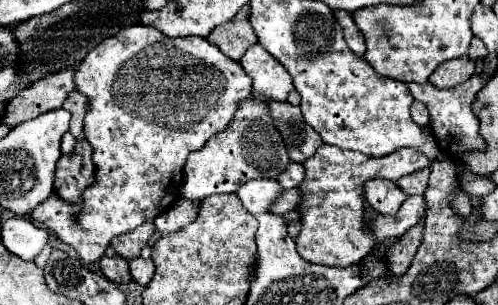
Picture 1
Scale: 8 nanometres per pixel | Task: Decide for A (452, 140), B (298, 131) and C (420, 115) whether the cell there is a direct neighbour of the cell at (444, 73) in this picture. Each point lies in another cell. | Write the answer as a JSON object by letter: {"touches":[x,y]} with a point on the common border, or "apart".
{"A":{"touches":[448,88]},"B":"apart","C":"apart"}

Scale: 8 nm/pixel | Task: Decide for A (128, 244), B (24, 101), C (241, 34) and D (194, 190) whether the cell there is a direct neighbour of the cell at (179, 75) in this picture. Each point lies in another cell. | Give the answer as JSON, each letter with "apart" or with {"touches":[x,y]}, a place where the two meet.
{"A":{"touches":[130,231]},"B":{"touches":[73,79]},"C":{"touches":[221,50]},"D":{"touches":[207,141]}}

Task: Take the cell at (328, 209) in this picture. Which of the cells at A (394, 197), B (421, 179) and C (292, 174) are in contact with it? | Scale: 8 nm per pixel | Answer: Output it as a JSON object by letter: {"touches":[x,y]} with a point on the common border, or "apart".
{"A":{"touches":[372,178]},"B":{"touches":[412,172]},"C":{"touches":[304,175]}}

